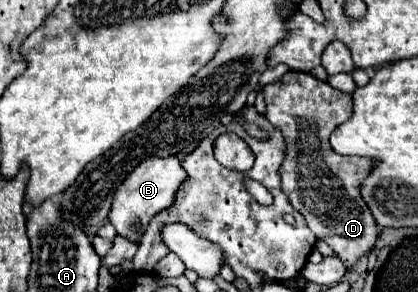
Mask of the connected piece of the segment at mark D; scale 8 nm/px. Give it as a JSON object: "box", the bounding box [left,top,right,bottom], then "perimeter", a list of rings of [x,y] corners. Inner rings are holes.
{"box":[264,71,378,267],"perimeter":[[[290,71],[290,77],[282,77],[276,83],[264,87],[266,119],[276,125],[286,137],[286,159],[282,163],[282,189],[290,197],[294,209],[298,209],[310,231],[326,241],[346,267],[366,255],[376,239],[378,225],[360,197],[360,183],[368,177],[372,161],[366,157],[342,157],[330,143],[330,133],[352,115],[352,95],[330,87],[326,81],[318,81],[310,73]]]}

